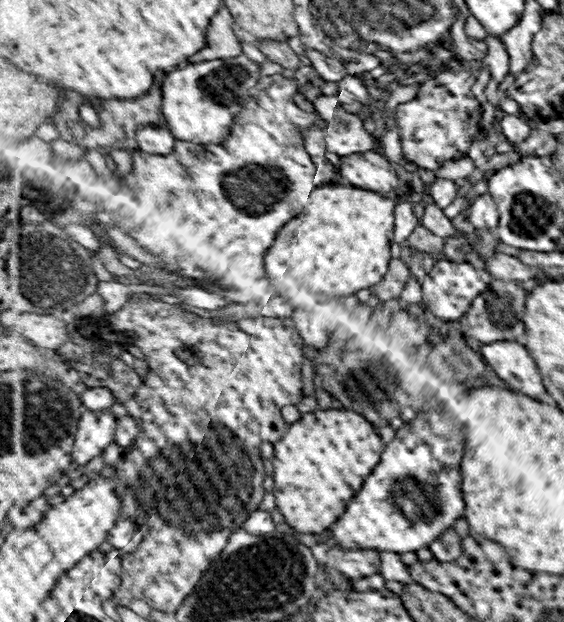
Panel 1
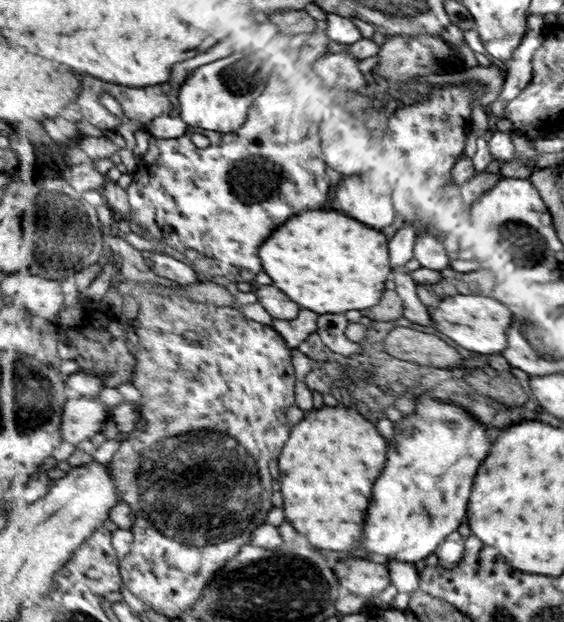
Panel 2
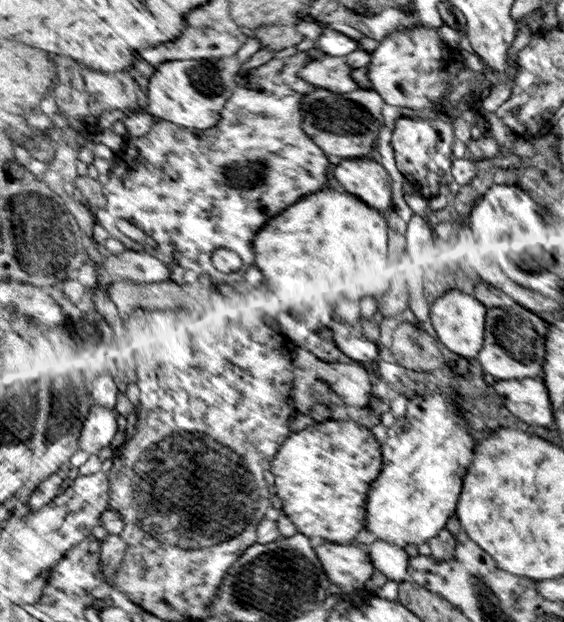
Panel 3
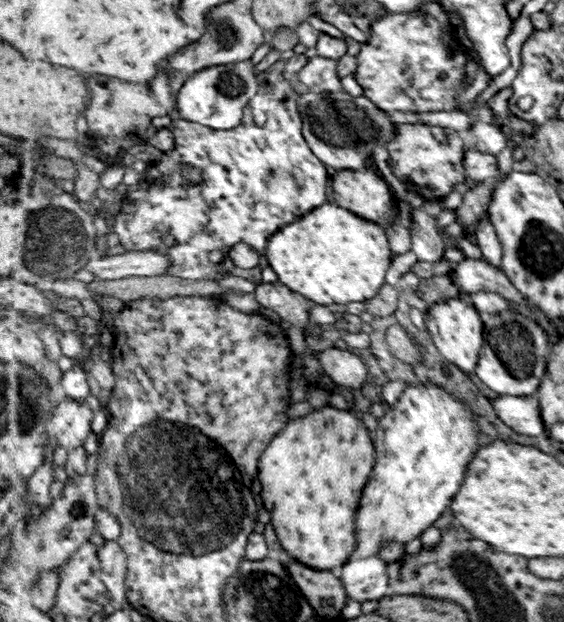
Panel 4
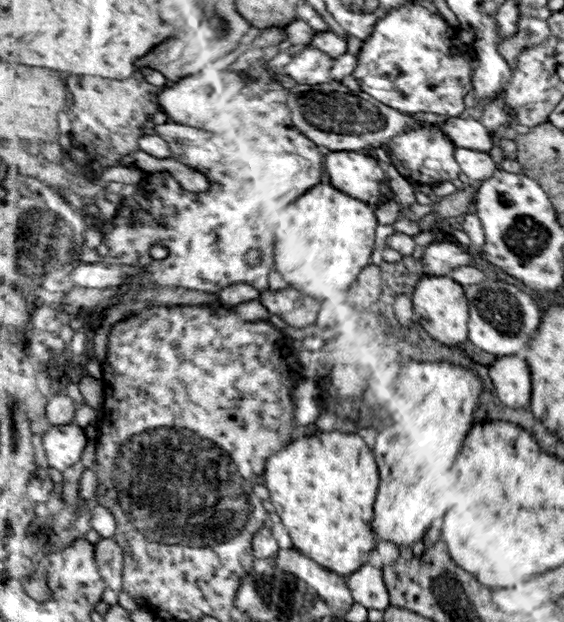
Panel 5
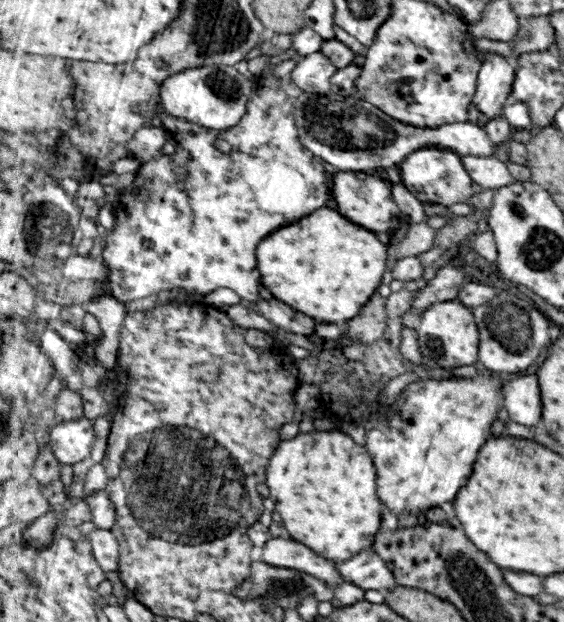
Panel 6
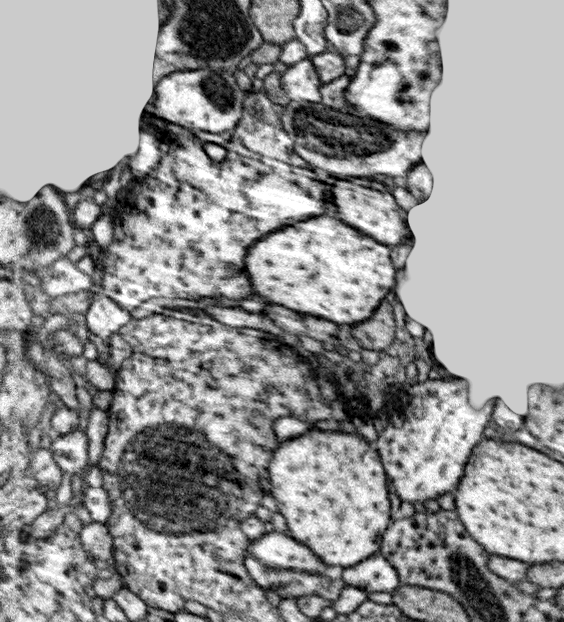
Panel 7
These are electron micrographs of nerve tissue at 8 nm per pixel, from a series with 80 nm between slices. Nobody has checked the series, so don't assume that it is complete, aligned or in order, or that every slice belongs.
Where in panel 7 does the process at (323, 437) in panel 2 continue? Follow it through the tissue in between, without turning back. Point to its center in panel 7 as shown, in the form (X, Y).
(340, 497)

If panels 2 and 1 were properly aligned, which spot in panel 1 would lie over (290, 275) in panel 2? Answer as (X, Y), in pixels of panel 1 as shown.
(303, 257)

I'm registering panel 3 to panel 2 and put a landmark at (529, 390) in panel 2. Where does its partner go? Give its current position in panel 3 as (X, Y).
(495, 393)

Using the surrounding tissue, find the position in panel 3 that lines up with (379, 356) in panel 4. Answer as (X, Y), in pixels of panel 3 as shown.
(385, 365)

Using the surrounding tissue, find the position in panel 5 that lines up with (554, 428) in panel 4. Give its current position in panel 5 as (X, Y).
(540, 395)

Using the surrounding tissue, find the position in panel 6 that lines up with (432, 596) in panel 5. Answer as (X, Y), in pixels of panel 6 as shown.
(445, 576)

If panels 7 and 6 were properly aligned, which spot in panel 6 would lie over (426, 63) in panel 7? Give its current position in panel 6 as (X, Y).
(427, 65)

